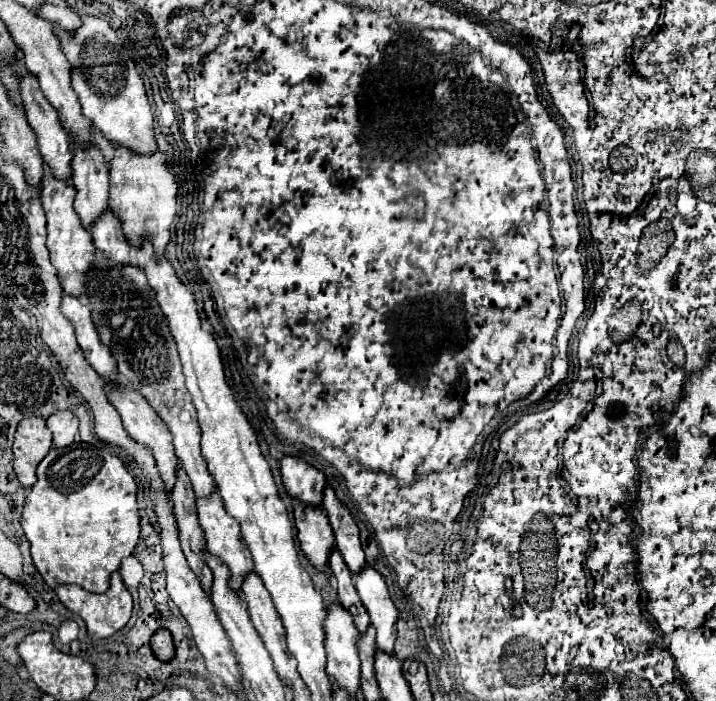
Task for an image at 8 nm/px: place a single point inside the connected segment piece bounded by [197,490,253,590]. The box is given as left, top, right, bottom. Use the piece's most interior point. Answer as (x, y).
(222, 533)

